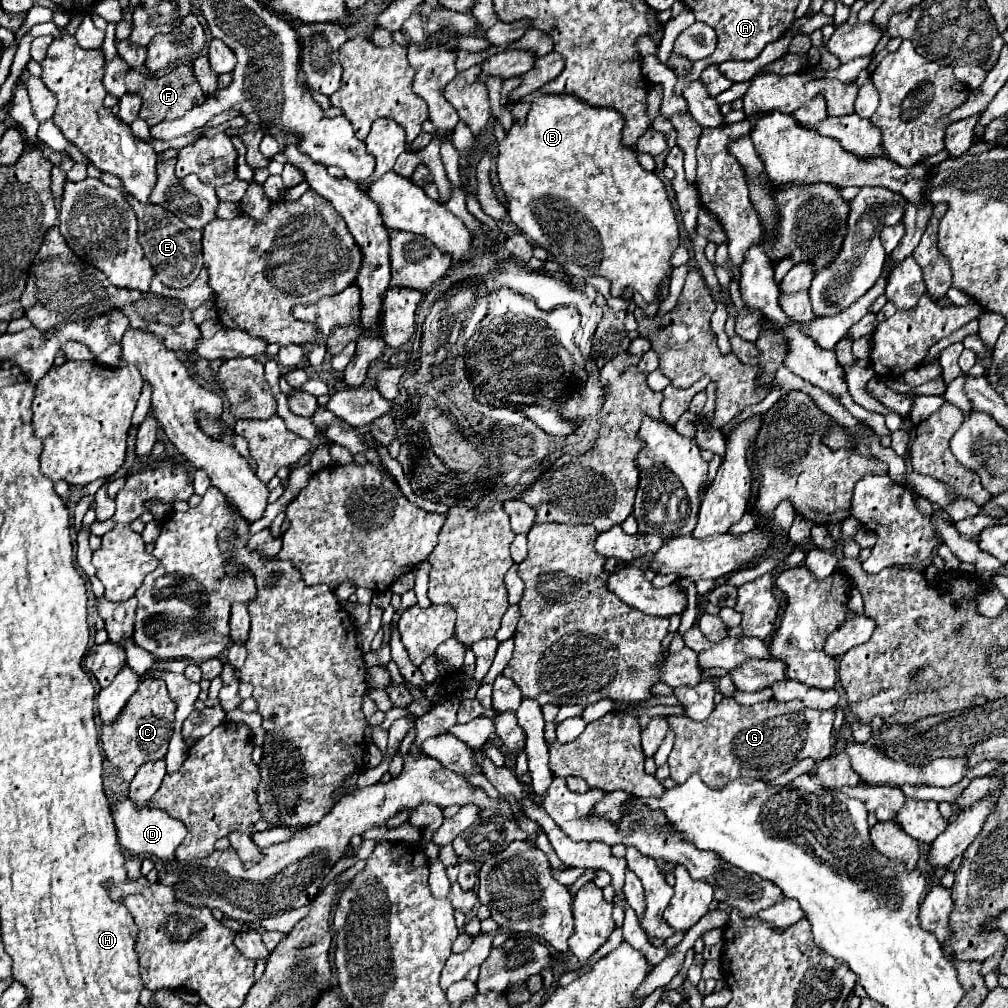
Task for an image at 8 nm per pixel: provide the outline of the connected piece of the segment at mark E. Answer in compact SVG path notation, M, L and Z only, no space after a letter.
M127 196L127 202L135 208L139 218L139 242L147 260L151 262L155 274L167 288L187 288L203 268L203 250L201 250L201 230L191 230L183 220L173 212L167 212L155 204L139 204L135 198Z

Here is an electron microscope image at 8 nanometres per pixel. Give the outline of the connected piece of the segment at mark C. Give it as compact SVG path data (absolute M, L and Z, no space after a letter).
M145 680L139 684L137 692L131 696L119 718L101 728L101 742L107 760L119 768L121 778L133 780L141 764L151 760L161 760L167 754L167 746L173 734L177 704L169 696L165 680Z

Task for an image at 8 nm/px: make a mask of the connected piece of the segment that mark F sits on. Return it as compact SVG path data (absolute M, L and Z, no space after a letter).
M177 64L175 68L163 72L163 76L143 76L139 72L129 72L125 76L125 84L129 92L137 92L143 96L143 108L139 112L139 118L143 118L149 126L163 122L163 120L175 120L185 116L187 110L191 110L193 106L205 104L207 96L203 94L195 74L193 74L193 64Z

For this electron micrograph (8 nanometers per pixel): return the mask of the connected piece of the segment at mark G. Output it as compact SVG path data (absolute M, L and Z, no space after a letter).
M723 698L715 706L715 712L711 712L711 716L703 722L693 722L687 716L669 716L669 726L677 734L673 752L669 754L669 768L677 784L687 782L691 774L699 774L713 788L723 788L727 782L741 776L749 776L749 778L771 776L773 780L805 758L823 760L831 756L833 720L835 720L835 710L813 710L807 708L801 700L779 702L771 698L767 702L759 702L753 706L741 706L733 698Z

